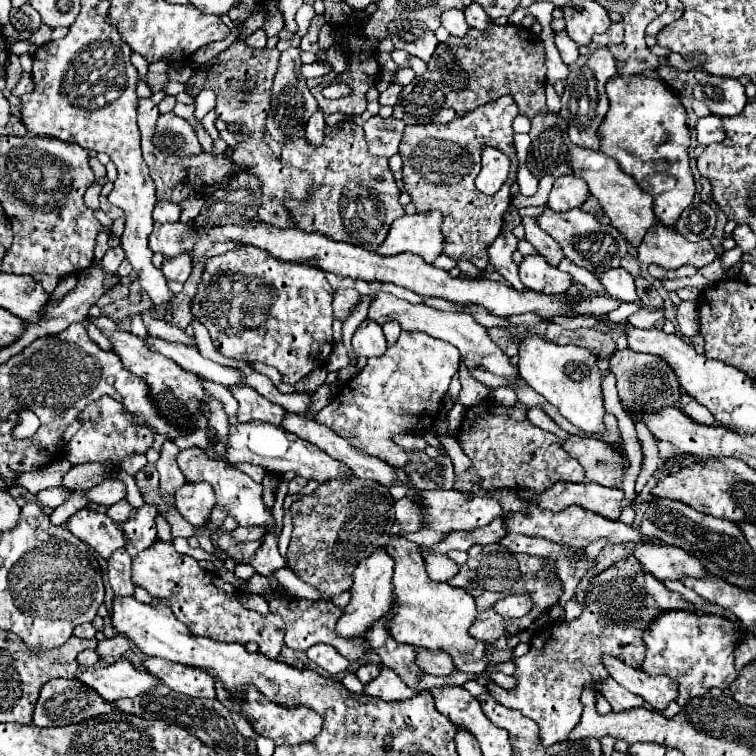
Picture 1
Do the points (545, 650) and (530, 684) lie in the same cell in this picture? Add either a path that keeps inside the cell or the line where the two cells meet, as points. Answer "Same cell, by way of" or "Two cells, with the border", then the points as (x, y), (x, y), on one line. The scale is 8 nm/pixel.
Same cell, by way of (535, 664)

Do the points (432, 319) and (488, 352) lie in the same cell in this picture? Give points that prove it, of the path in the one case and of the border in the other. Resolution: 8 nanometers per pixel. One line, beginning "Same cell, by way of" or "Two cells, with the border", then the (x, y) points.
Same cell, by way of (475, 349)

